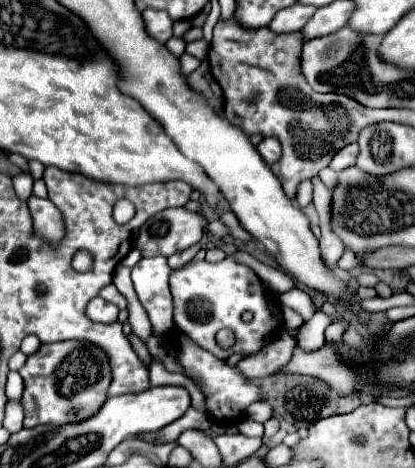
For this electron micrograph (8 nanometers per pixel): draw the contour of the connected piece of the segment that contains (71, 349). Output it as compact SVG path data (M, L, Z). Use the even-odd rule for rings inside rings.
M88 341L44 343L38 353L28 357L26 365L18 373L24 379L22 407L26 429L36 425L62 427L92 417L92 413L98 413L98 409L106 403L112 381L106 351Z

